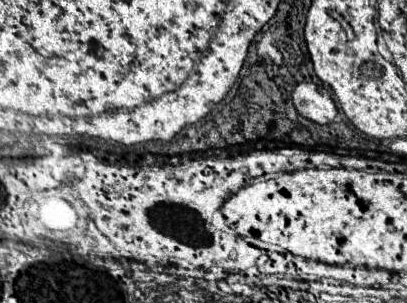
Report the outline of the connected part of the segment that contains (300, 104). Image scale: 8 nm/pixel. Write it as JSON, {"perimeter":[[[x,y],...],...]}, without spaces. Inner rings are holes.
{"perimeter":[[[299,83],[293,89],[293,105],[301,117],[311,119],[319,125],[331,123],[337,115],[337,107],[331,95],[319,91],[319,87],[313,83]]]}

